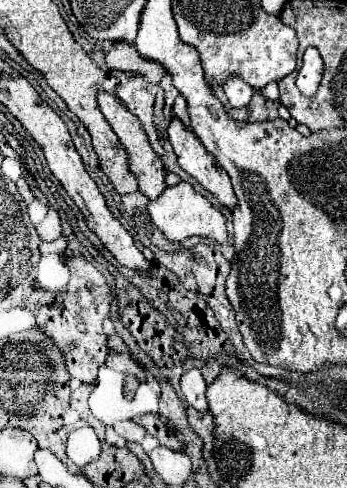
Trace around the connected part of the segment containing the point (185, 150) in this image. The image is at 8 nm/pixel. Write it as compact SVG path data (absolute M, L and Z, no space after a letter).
M172 117L168 127L168 137L174 147L174 153L178 157L178 165L188 173L194 175L194 179L210 191L218 203L226 209L236 207L236 195L232 191L232 183L228 173L218 165L216 157L212 157L204 145L198 141L198 137L188 131L178 117Z

